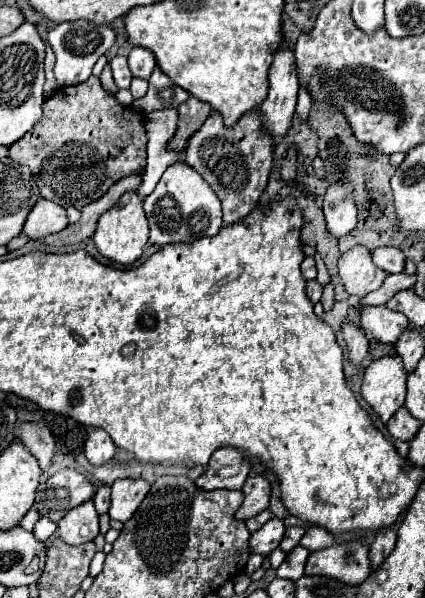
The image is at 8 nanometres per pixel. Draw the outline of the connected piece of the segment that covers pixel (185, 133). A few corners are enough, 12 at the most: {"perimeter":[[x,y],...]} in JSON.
{"perimeter":[[190,97],[180,105],[176,135],[168,147],[184,153],[188,139],[212,109]]}

